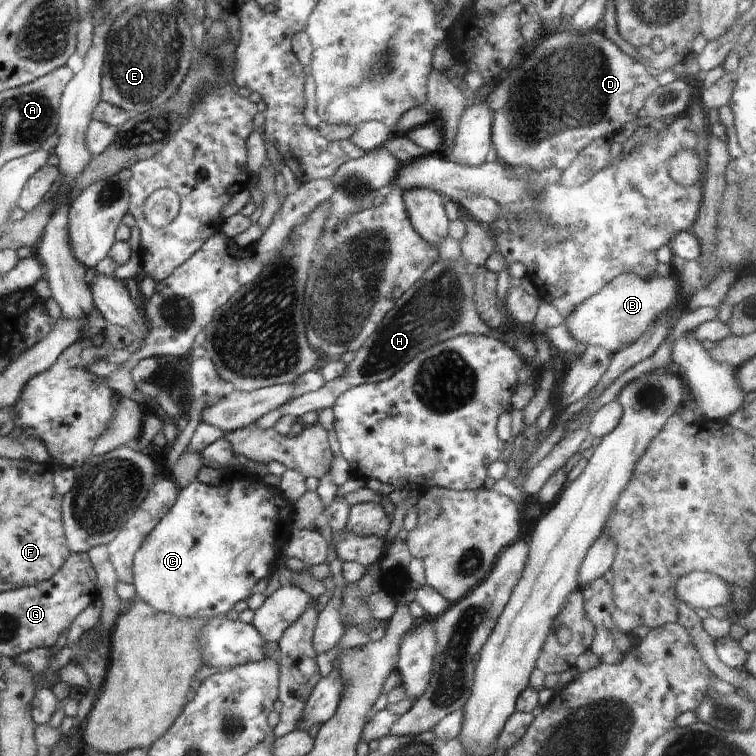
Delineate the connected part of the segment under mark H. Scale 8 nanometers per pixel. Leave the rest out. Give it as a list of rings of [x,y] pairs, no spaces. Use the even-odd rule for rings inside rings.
[[[439,258],[424,271],[419,279],[420,282],[414,283],[408,292],[396,299],[394,306],[382,318],[379,327],[355,351],[354,359],[347,364],[342,375],[325,382],[322,388],[314,392],[301,394],[285,402],[279,406],[282,414],[300,418],[310,411],[319,413],[322,409],[331,409],[334,402],[350,388],[386,380],[423,350],[461,334],[491,336],[508,341],[523,360],[529,363],[537,353],[534,342],[530,340],[529,330],[505,335],[488,328],[475,310],[474,280],[470,276],[470,268],[462,258],[458,262],[448,262]],[[418,294],[428,294],[428,296],[418,296]]]

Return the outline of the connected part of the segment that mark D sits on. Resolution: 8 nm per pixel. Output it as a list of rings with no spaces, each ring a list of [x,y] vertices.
[[[596,28],[558,32],[540,39],[534,46],[538,46],[536,52],[526,58],[522,66],[507,70],[502,82],[489,92],[485,102],[492,110],[492,156],[507,167],[526,166],[534,172],[542,172],[546,168],[563,171],[580,154],[578,150],[566,152],[566,136],[574,140],[586,138],[582,146],[600,139],[612,142],[616,130],[638,117],[645,99],[660,85],[642,63],[622,52]]]

